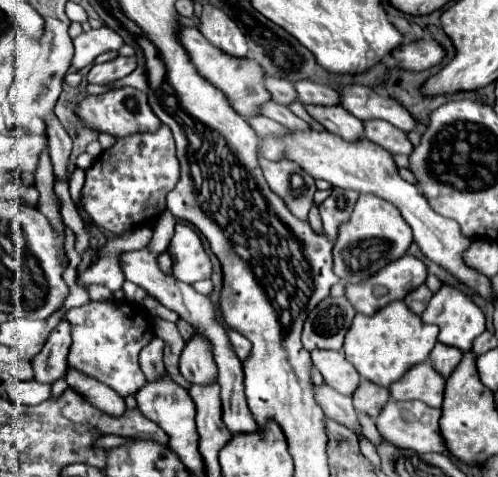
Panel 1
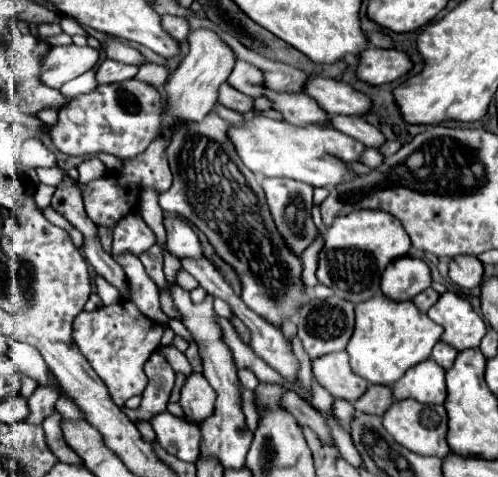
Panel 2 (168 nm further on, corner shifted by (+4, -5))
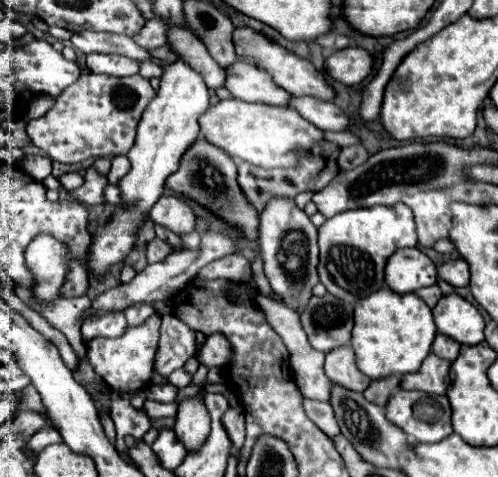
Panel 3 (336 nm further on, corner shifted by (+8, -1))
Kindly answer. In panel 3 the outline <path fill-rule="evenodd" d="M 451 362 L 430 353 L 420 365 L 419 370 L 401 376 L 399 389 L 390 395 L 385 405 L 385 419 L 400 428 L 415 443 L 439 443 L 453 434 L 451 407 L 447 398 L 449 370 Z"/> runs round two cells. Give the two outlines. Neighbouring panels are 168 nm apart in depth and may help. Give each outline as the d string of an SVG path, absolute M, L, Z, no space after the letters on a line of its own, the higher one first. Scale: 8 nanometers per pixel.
M430 353L420 365L419 370L401 376L399 389L447 395L451 362Z
M396 389L385 405L385 419L419 444L439 443L453 434L451 407L447 395Z

